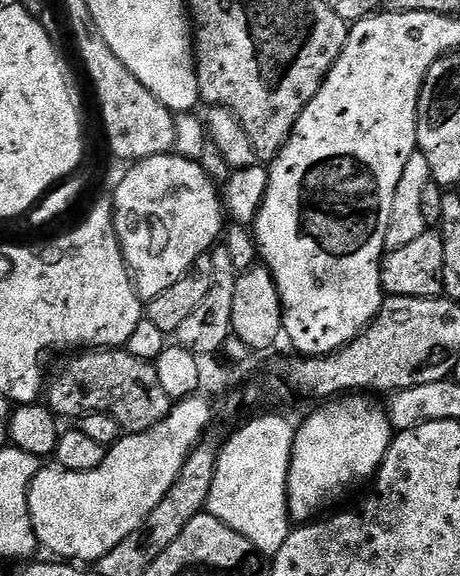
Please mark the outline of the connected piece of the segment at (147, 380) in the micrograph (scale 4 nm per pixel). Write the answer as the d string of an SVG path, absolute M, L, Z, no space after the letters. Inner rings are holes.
M89 348L70 358L47 386L47 405L62 419L76 420L85 414L103 412L111 415L125 434L138 434L155 428L168 416L171 399L159 385L154 363L139 360L124 348Z

